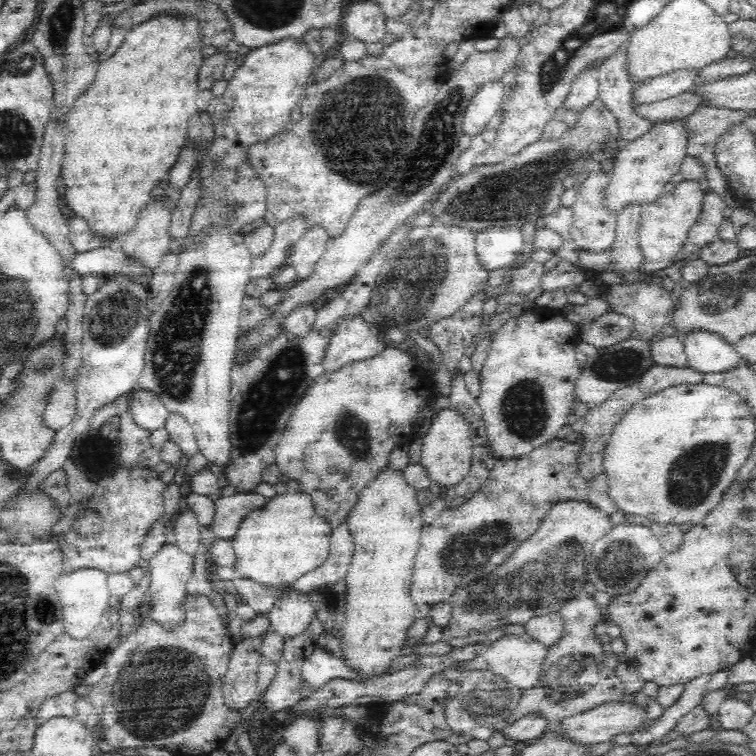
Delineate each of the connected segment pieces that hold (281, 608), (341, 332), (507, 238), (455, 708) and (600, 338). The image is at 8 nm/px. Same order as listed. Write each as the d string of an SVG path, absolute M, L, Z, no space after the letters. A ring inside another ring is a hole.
M286 594L267 614L269 627L274 634L290 641L306 633L315 620L312 601L303 594Z
M364 316L344 320L338 324L336 334L328 344L323 362L325 372L332 374L344 365L366 360L378 354L386 343L373 331Z
M492 227L475 233L475 254L485 272L509 267L522 252L523 238L520 228Z
M446 696L443 707L447 724L456 736L464 738L464 742L472 739L488 740L494 732L490 724L484 724L470 716L456 696Z
M609 310L587 327L581 328L581 337L597 348L609 347L632 337L634 319Z

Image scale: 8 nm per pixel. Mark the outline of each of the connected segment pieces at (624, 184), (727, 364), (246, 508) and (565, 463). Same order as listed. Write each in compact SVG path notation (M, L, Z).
M681 120L676 123L656 123L656 126L641 138L622 143L615 151L612 171L608 173L607 183L602 188L601 205L608 214L620 214L630 206L651 205L665 192L665 186L685 158L686 137Z
M692 332L682 339L688 361L688 368L702 374L715 374L736 370L744 366L745 360L735 351L732 344L728 344L719 336L706 334L705 332Z
M254 492L236 493L234 496L222 498L215 507L213 517L214 533L220 538L231 539L235 530L251 511L266 507L270 499Z
M554 439L532 452L520 456L516 460L498 460L490 471L488 480L479 492L472 496L461 508L444 511L430 526L423 526L416 560L414 560L414 578L410 592L414 596L414 604L418 607L416 618L424 618L428 607L438 601L448 601L455 586L470 582L486 572L492 572L506 556L514 552L519 544L534 535L542 520L552 507L559 503L578 502L592 508L606 517L617 512L614 503L608 499L607 483L604 476L596 478L594 484L586 484L578 478L574 461L581 445L569 443L564 439Z

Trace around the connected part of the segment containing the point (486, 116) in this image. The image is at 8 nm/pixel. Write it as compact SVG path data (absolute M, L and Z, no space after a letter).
M503 84L487 85L472 98L463 116L463 134L474 138L488 128L490 119L502 108L505 97Z

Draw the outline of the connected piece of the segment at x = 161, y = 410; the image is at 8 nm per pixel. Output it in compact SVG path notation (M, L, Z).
M135 389L128 396L128 403L134 424L146 435L165 427L169 412L152 393Z

